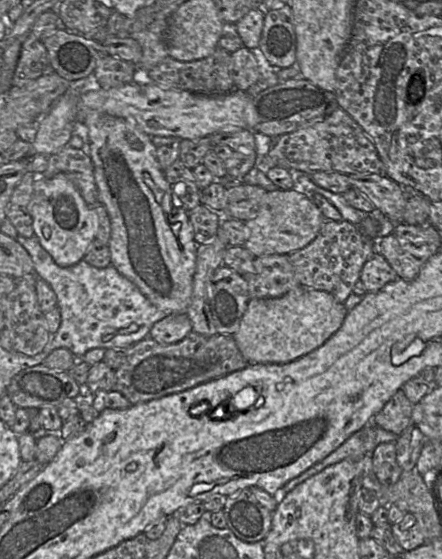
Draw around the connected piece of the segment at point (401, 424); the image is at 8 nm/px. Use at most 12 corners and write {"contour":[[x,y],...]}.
{"contour":[[400,389],[371,424],[400,436],[413,406]]}

